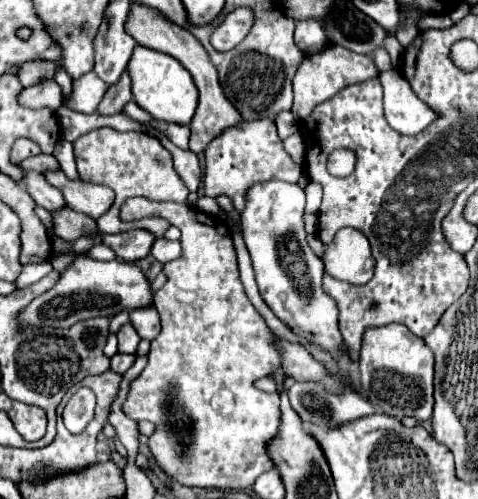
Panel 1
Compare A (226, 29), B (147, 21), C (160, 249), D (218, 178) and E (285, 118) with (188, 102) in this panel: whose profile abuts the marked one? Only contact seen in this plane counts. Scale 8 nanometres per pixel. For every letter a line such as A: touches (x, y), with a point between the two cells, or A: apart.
A: apart
B: touches (185, 69)
C: apart
D: apart
E: apart

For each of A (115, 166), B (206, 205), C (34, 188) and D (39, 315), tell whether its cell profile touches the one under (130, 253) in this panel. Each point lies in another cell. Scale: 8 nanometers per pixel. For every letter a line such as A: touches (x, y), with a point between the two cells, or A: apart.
A: touches (129, 229)
B: apart
C: apart
D: touches (125, 261)

